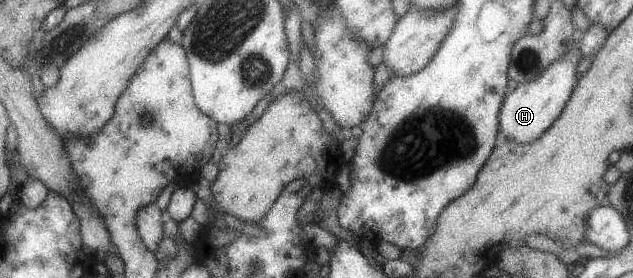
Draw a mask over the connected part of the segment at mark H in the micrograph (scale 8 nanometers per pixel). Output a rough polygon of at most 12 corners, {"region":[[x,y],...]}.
{"region":[[579,48],[508,94],[501,136],[528,144],[574,92]]}

